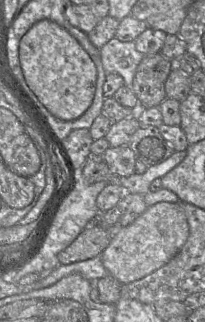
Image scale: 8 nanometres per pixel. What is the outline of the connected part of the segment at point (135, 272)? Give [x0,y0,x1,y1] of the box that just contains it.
[101,202,189,284]

